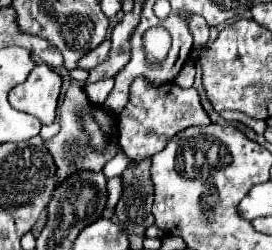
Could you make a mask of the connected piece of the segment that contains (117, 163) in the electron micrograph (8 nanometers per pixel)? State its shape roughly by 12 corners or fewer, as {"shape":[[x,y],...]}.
{"shape":[[123,151],[117,153],[103,169],[105,177],[121,175],[127,163]]}

